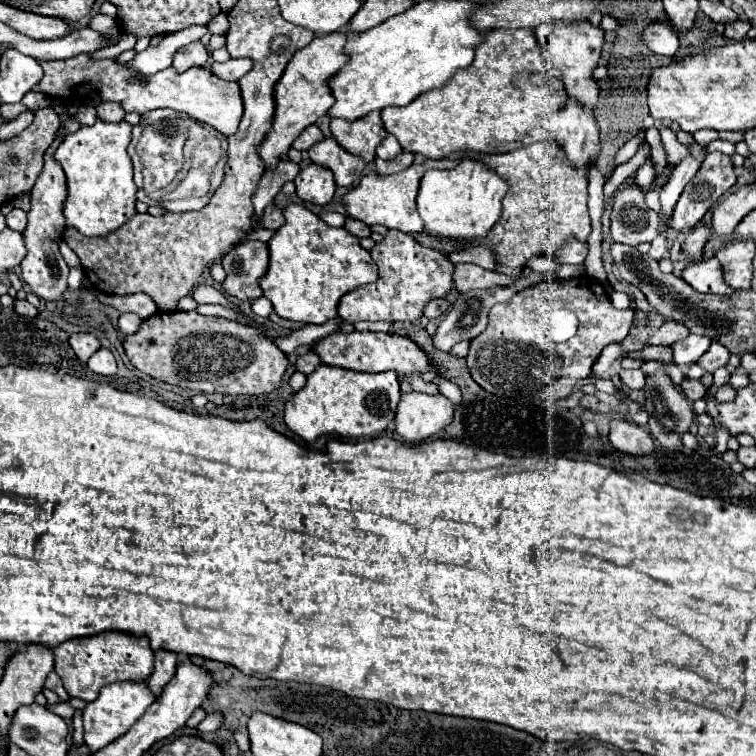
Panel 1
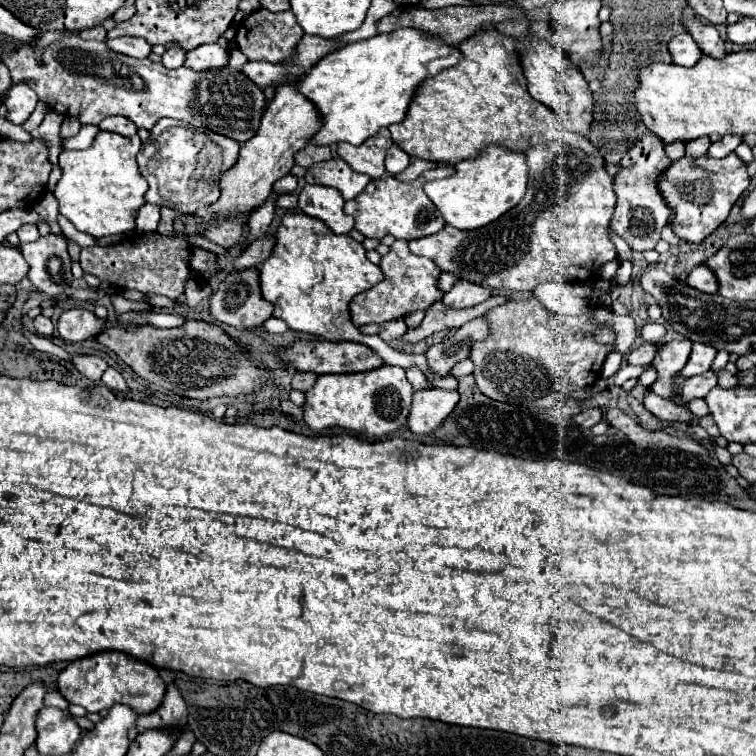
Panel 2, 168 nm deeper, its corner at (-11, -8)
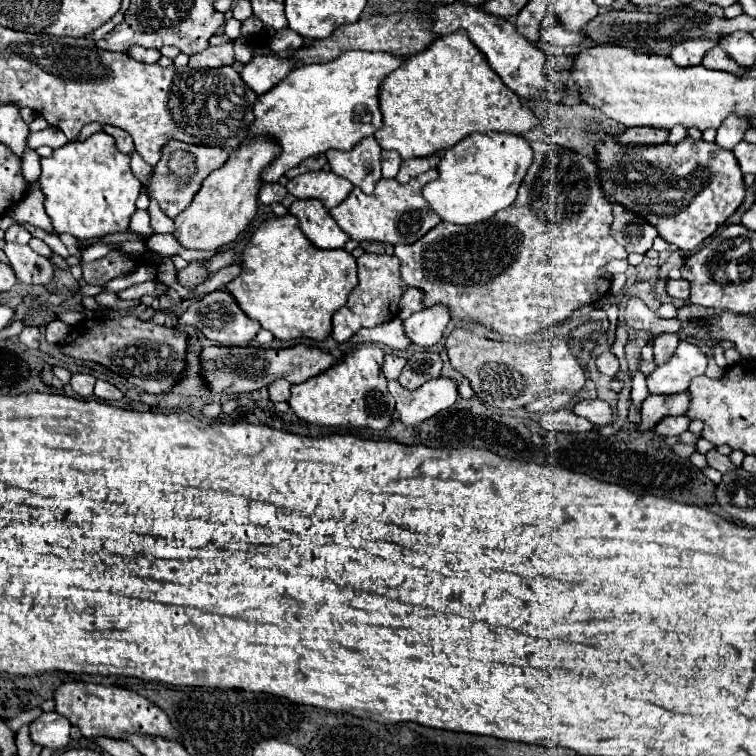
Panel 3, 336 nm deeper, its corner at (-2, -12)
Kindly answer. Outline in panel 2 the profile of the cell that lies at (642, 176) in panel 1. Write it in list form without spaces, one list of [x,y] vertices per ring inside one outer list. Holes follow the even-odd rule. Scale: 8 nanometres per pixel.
[[[675,140],[675,142],[667,144],[665,146],[665,152],[667,152],[667,156],[669,156],[671,162],[673,160],[679,160],[681,156],[685,156],[685,140]]]

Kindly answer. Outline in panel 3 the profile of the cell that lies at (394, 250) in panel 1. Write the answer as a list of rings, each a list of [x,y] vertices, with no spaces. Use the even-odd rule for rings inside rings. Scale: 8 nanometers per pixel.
[[[362,254],[358,258],[358,288],[350,294],[348,302],[332,318],[332,338],[338,344],[348,342],[360,328],[374,328],[398,316],[398,304],[406,292],[406,282],[400,274],[400,260],[392,254]]]

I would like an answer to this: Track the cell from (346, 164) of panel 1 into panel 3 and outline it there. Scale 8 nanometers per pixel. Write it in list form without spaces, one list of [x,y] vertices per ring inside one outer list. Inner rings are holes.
[[[316,170],[292,178],[286,188],[296,198],[318,198],[326,208],[334,208],[354,190],[354,184],[330,170]]]

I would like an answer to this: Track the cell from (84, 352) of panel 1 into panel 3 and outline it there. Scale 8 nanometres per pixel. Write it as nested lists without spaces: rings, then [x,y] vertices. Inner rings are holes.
[[[74,372],[70,378],[70,386],[74,388],[74,392],[78,392],[80,396],[92,396],[94,392],[94,382],[96,378],[92,374],[84,374],[84,372]]]

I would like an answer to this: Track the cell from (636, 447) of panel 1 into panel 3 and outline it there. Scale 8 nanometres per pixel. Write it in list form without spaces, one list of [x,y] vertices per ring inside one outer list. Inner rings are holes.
[[[580,400],[574,406],[574,414],[588,418],[596,426],[606,426],[606,424],[612,424],[614,422],[612,408],[604,400]]]

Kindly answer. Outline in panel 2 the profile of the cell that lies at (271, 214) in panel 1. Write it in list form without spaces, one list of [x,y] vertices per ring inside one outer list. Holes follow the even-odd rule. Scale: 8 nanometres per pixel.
[[[263,236],[255,244],[251,244],[241,256],[237,256],[233,260],[233,270],[257,268],[259,264],[263,264],[263,260],[267,260],[271,256],[273,246],[275,246],[275,238],[273,236]]]

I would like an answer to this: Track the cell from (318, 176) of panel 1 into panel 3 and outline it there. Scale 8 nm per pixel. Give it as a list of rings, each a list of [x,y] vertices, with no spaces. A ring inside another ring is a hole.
[[[296,200],[288,212],[300,220],[300,228],[306,232],[306,238],[314,240],[314,246],[322,250],[344,248],[344,244],[350,240],[330,216],[322,200]]]

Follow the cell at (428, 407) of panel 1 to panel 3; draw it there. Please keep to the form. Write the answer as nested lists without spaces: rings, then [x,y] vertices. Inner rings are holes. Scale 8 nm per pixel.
[[[442,376],[438,380],[428,380],[418,390],[406,390],[398,382],[390,380],[388,390],[396,400],[396,410],[406,426],[422,424],[440,410],[450,408],[458,398],[456,382]]]

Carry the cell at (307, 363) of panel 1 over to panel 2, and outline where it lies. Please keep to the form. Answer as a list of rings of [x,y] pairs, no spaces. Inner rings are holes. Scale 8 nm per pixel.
[[[297,372],[297,374],[293,376],[293,380],[291,380],[291,388],[293,388],[293,390],[307,392],[307,390],[313,388],[315,378],[317,378],[317,376],[315,376],[313,372]]]

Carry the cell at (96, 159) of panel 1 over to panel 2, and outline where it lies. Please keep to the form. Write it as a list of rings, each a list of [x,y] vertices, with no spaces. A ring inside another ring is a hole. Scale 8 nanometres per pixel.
[[[99,132],[93,144],[87,150],[63,150],[59,154],[61,178],[53,190],[53,196],[59,202],[59,214],[63,214],[79,232],[91,234],[93,238],[109,236],[109,234],[125,234],[135,230],[135,212],[145,204],[147,180],[139,174],[137,152],[141,150],[139,136],[119,136],[113,132]]]

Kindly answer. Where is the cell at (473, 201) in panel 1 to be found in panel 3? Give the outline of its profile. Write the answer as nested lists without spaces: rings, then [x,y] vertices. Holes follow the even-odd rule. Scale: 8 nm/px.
[[[472,134],[442,154],[438,164],[438,180],[422,188],[428,206],[444,222],[476,224],[492,218],[496,212],[508,208],[518,192],[518,186],[532,164],[532,148],[522,136],[514,134]]]

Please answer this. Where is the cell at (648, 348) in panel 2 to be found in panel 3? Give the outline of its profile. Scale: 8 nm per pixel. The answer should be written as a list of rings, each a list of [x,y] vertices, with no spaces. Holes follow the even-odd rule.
[[[602,354],[602,356],[598,356],[596,364],[598,364],[598,370],[602,374],[606,374],[606,376],[614,376],[620,370],[620,360],[614,354]]]

